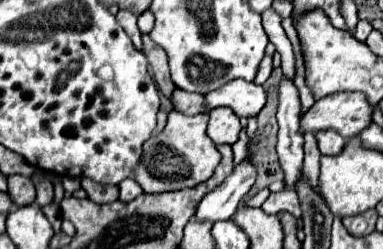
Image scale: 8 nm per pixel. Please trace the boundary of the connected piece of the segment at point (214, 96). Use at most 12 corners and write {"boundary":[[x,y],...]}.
{"boundary":[[231,80],[209,92],[209,108],[229,106],[239,118],[257,116],[265,90]]}

